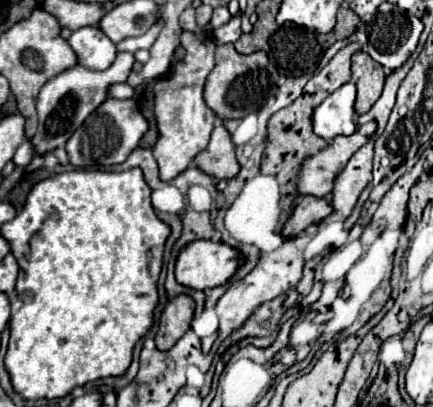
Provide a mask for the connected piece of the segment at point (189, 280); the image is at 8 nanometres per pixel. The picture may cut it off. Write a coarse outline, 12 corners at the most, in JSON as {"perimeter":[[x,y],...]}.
{"perimeter":[[211,239],[177,257],[177,283],[211,289],[245,263],[239,249]]}

